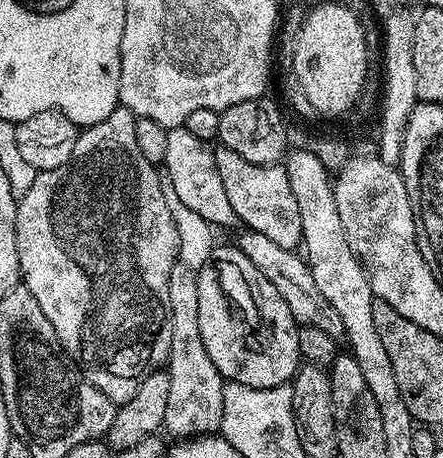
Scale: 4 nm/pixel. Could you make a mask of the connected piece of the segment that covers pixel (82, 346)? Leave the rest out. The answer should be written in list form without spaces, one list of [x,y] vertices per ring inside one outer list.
[[[119,105],[106,120],[79,131],[74,152],[66,164],[58,168],[41,170],[36,175],[30,190],[18,198],[16,203],[16,235],[18,236],[18,264],[22,284],[38,300],[42,312],[46,312],[46,320],[54,324],[54,332],[58,332],[60,349],[79,369],[84,371],[85,378],[93,382],[111,402],[117,404],[130,400],[134,392],[138,392],[138,384],[155,370],[167,363],[170,352],[170,336],[174,332],[174,324],[170,316],[170,268],[180,257],[178,252],[178,228],[174,224],[174,216],[170,216],[170,207],[166,204],[166,196],[162,196],[161,175],[157,167],[142,156],[138,149],[138,136],[134,133],[137,116],[130,108]]]

